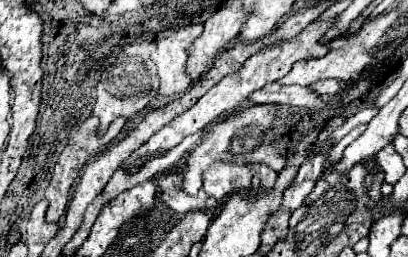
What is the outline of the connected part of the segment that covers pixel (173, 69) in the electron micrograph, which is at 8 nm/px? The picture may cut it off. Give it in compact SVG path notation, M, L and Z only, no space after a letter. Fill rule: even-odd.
M203 22L199 24L183 24L179 29L159 32L155 42L157 50L151 54L151 60L157 66L157 74L161 80L159 96L175 96L183 94L189 88L189 78L185 74L185 62L189 56L189 48L203 32Z

